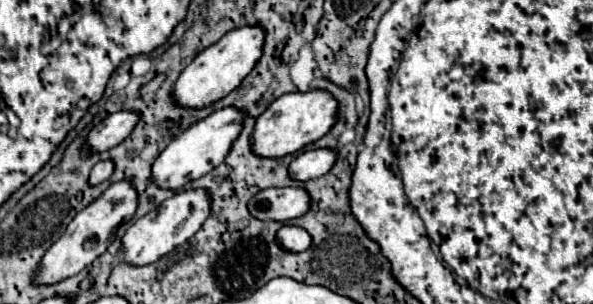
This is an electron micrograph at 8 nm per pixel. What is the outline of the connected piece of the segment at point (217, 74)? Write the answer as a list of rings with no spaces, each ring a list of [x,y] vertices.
[[[243,25],[243,29],[231,29],[215,45],[203,49],[179,75],[173,97],[181,107],[207,107],[225,95],[229,95],[239,83],[253,71],[259,57],[263,55],[265,29],[261,25]]]

